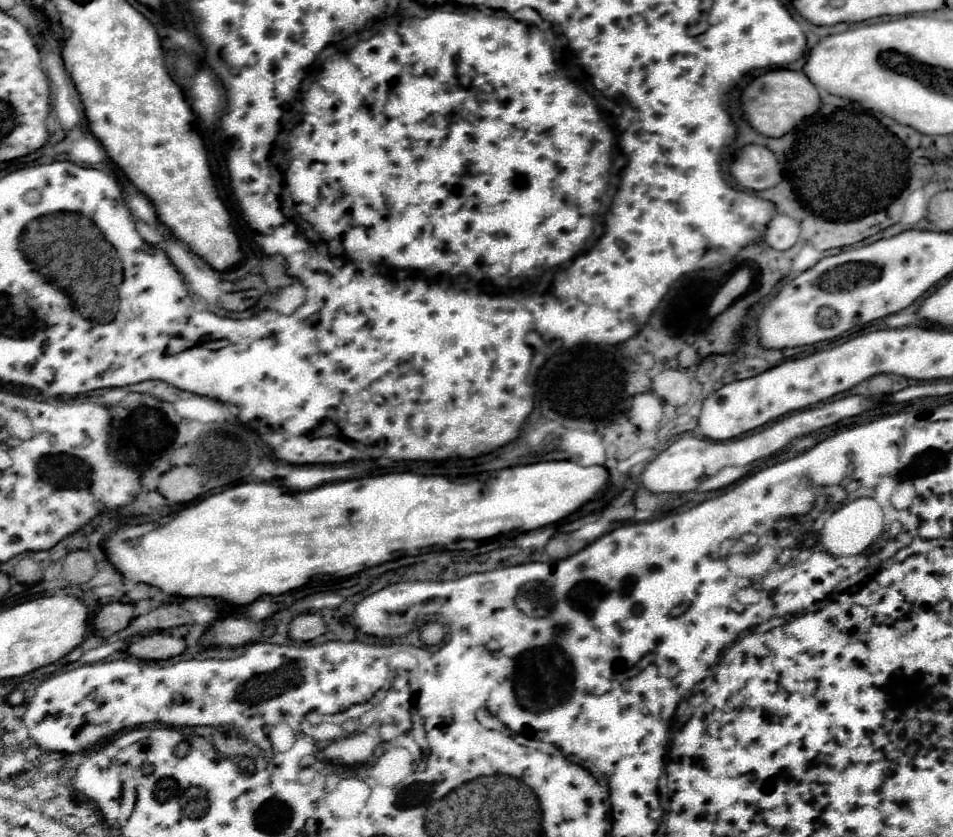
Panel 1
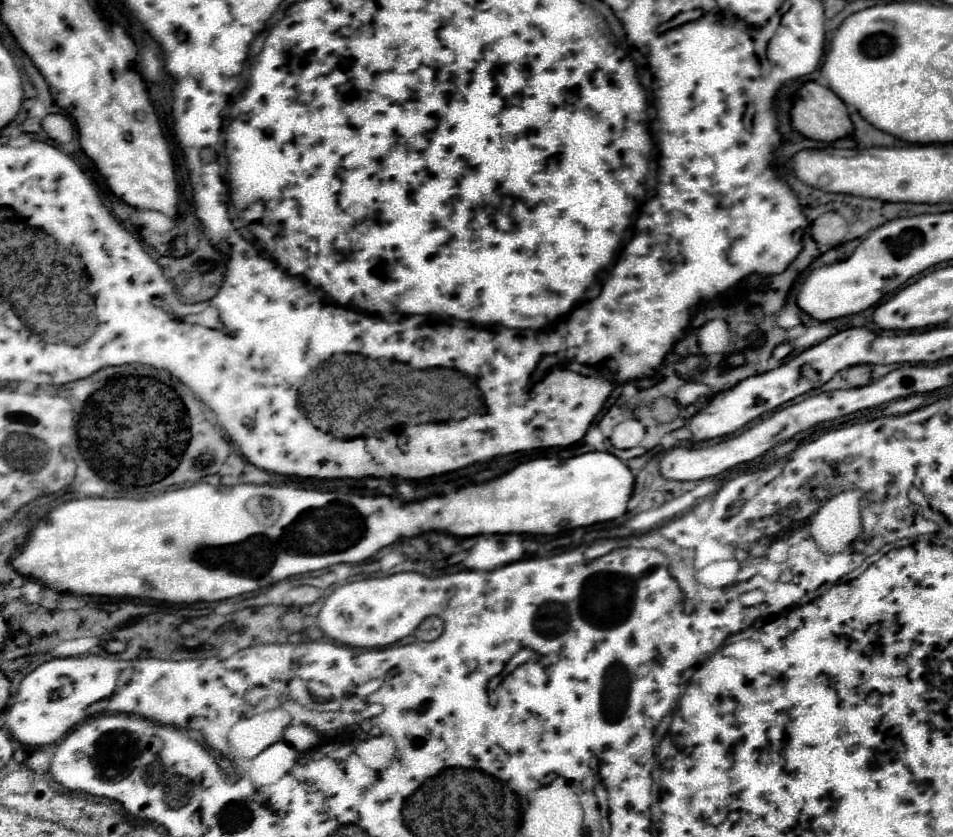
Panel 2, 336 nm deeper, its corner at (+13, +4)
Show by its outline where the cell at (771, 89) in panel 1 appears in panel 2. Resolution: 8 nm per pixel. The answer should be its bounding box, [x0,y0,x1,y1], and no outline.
[790,82,854,142]

